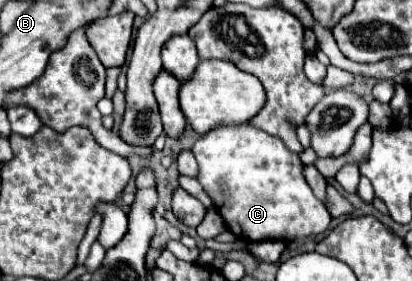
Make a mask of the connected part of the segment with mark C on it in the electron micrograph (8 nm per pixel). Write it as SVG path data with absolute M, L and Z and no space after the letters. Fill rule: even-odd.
M233 124L233 126L221 126L213 132L203 134L195 146L193 154L199 164L199 176L197 180L203 184L207 194L211 196L213 204L217 206L219 214L223 216L227 228L245 242L259 242L269 238L281 238L281 240L297 240L311 234L321 234L327 230L331 216L321 200L313 196L313 190L305 184L303 178L303 164L297 154L289 152L281 140L271 138L269 134L249 126L249 124Z

